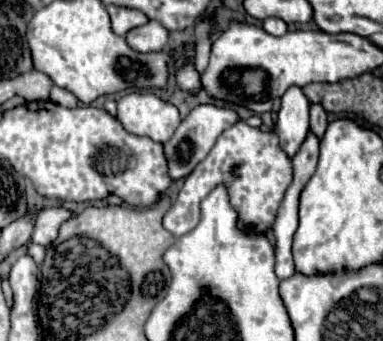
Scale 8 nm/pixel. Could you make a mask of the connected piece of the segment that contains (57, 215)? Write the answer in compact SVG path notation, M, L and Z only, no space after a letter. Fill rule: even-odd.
M51 207L39 213L37 221L35 221L35 231L33 231L33 241L39 245L49 247L55 239L57 239L57 231L59 225L63 221L67 221L71 217L71 213L63 207Z

